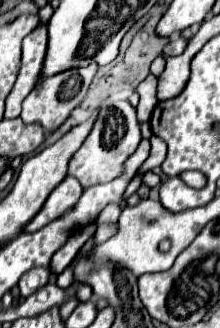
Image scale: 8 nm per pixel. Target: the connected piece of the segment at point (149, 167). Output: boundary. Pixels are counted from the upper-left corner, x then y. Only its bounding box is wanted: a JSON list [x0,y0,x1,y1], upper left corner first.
[136,135,167,174]

